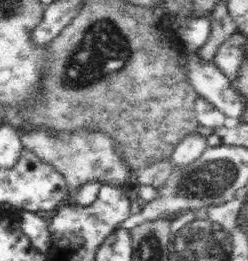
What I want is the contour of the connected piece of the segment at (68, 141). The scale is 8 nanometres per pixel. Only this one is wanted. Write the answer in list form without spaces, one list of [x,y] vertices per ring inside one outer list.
[[[33,130],[25,136],[21,136],[24,147],[33,150],[47,162],[51,162],[64,176],[67,185],[66,198],[62,206],[80,207],[77,202],[77,193],[85,183],[101,182],[109,184],[113,182],[132,182],[134,174],[129,173],[128,165],[120,162],[117,149],[112,141],[103,134],[89,134],[85,131],[77,131],[73,134],[59,134],[59,137],[49,133]]]

